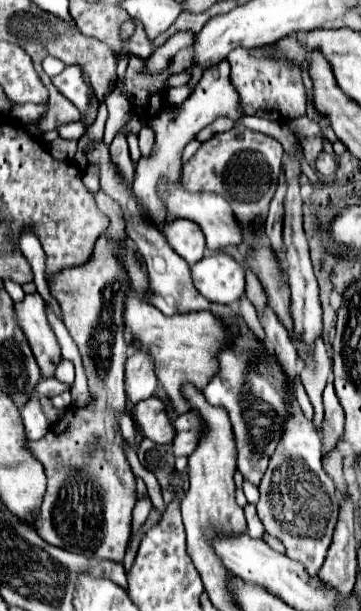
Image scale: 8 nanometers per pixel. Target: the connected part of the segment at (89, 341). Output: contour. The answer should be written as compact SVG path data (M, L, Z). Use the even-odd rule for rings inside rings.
M98 191L96 205L102 213L110 217L110 229L106 231L106 235L100 235L100 239L96 241L90 261L82 267L60 269L48 279L50 293L60 303L62 321L82 355L92 403L86 407L70 407L66 415L58 423L52 425L52 429L46 433L44 439L28 441L28 447L36 455L36 459L44 465L44 471L48 477L44 503L42 503L40 513L36 515L36 533L44 541L56 547L62 547L66 551L122 563L126 547L128 547L128 539L130 539L132 509L136 505L136 477L126 459L124 437L118 425L118 415L126 413L124 363L128 357L128 345L124 343L122 307L124 307L124 295L128 291L128 275L124 275L124 271L120 271L120 263L112 259L110 247L106 247L106 239L114 243L114 241L124 241L126 235L124 235L124 223L120 223L120 211L116 211L116 203L112 203L108 195Z

